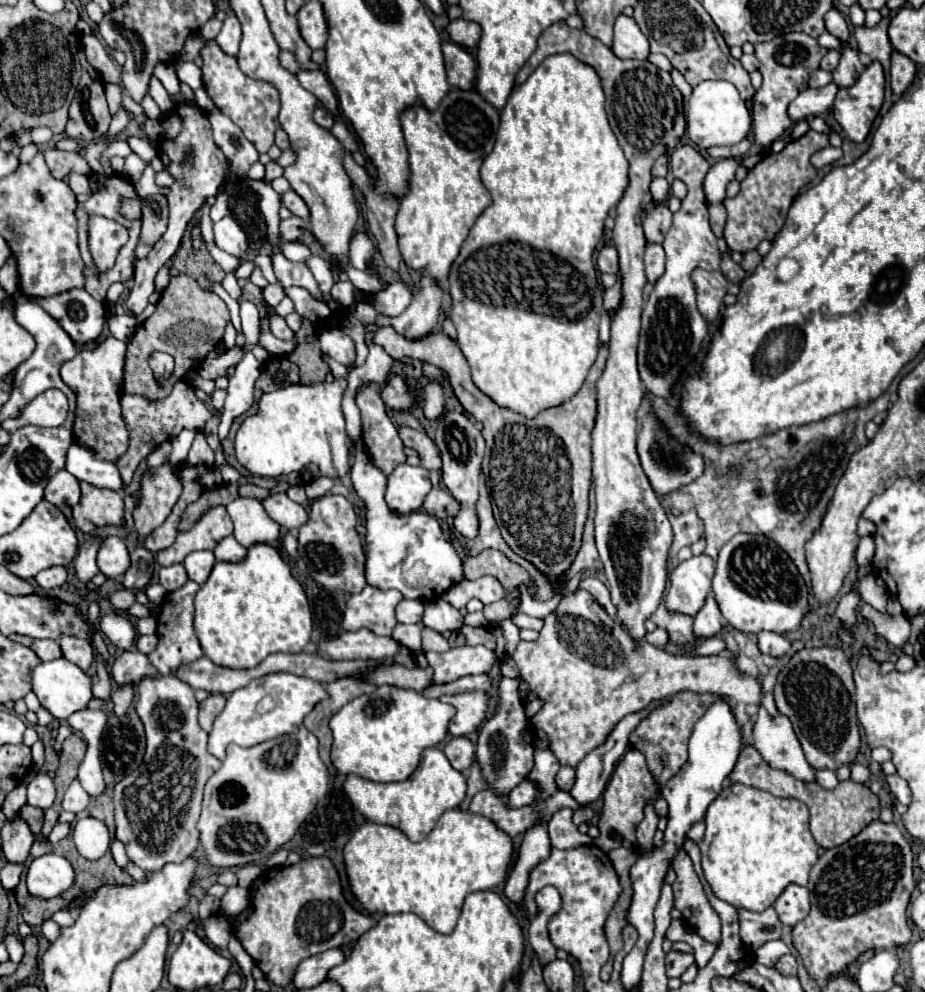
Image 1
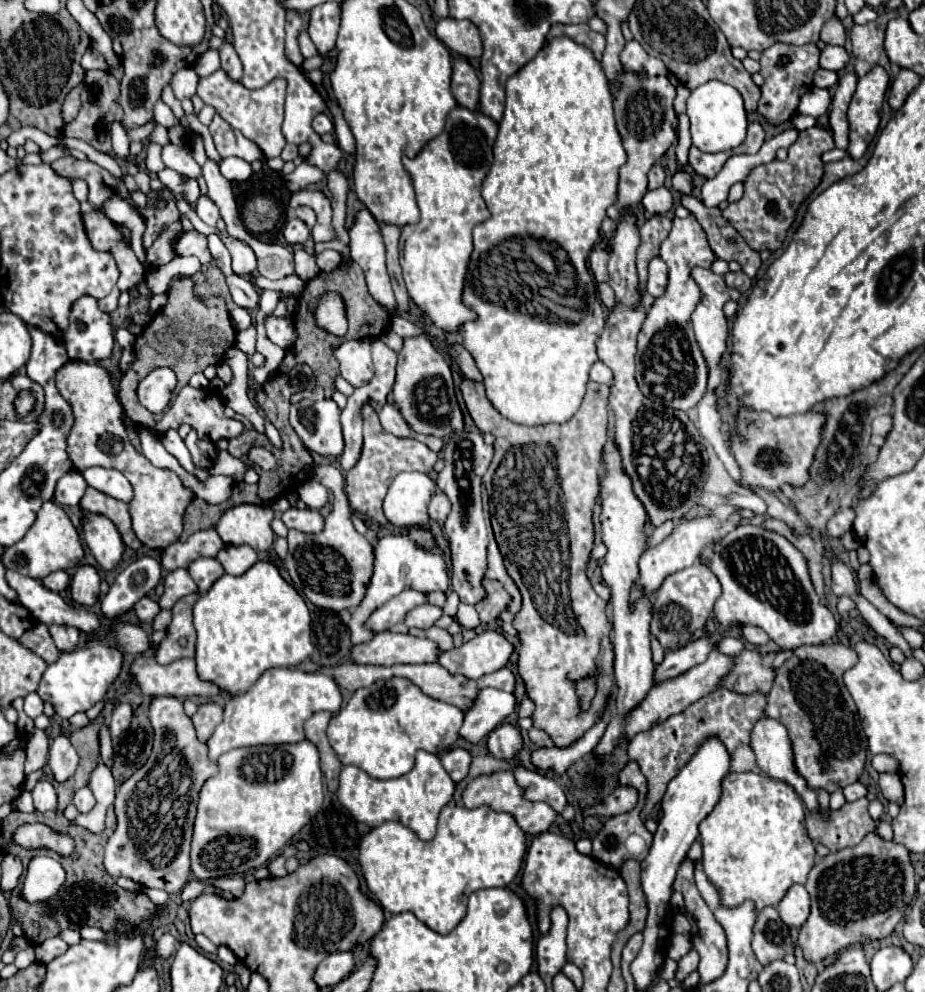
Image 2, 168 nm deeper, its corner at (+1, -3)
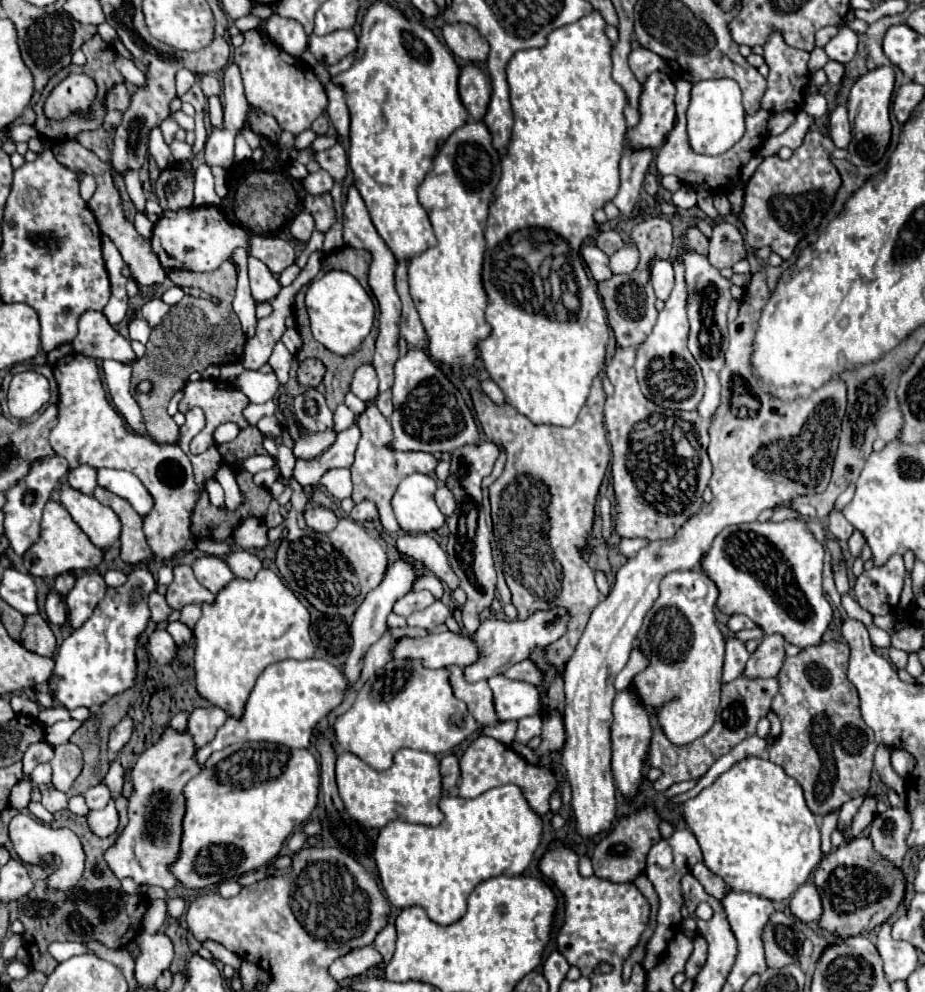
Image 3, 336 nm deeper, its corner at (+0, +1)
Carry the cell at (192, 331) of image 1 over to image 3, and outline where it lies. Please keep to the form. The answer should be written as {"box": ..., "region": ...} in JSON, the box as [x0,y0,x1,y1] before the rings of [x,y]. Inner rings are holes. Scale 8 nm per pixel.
{"box":[131,261,245,443],"region":[[[225,261],[219,269],[209,273],[189,273],[189,271],[169,271],[169,279],[179,287],[197,287],[209,293],[215,301],[205,301],[199,297],[183,297],[181,303],[173,305],[169,315],[163,319],[159,327],[151,331],[145,357],[137,359],[131,375],[131,395],[141,407],[141,415],[145,419],[145,429],[155,443],[177,443],[179,425],[169,417],[167,405],[175,391],[183,389],[193,371],[203,373],[209,365],[221,365],[227,361],[239,361],[243,357],[245,333],[241,331],[241,323],[233,313],[233,297],[237,285],[237,269],[233,261]],[[141,381],[149,381],[153,389],[149,393],[139,393],[137,385]]]}

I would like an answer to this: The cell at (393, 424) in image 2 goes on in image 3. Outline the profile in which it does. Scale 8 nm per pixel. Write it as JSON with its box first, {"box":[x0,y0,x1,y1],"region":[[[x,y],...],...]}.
{"box":[375,389,393,417],"region":[[[389,389],[383,391],[383,393],[379,393],[375,405],[377,405],[377,409],[379,409],[385,417],[389,417],[389,415],[393,413],[393,403],[391,403],[391,393],[389,393]]]}

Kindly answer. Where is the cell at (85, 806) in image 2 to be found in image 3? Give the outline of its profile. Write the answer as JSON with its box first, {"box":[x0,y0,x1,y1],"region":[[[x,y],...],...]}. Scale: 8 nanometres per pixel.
{"box":[85,783,111,809],"region":[[[99,783],[99,785],[95,785],[93,789],[89,789],[89,791],[85,793],[85,799],[87,799],[89,809],[103,809],[103,807],[109,803],[111,795],[109,795],[107,785]]]}

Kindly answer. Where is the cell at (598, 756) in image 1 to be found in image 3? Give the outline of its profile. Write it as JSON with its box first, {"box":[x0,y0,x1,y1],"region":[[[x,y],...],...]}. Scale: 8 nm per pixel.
{"box":[723,637,749,683],"region":[[[731,637],[725,643],[725,665],[723,665],[723,683],[729,683],[737,679],[745,671],[745,663],[749,659],[749,653],[745,649],[745,643]]]}

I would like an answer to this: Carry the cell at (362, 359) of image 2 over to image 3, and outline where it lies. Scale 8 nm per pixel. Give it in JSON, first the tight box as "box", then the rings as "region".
{"box":[351,365,379,403],"region":[[[363,365],[355,371],[351,391],[365,403],[373,401],[379,395],[379,391],[377,391],[377,373],[371,365]]]}

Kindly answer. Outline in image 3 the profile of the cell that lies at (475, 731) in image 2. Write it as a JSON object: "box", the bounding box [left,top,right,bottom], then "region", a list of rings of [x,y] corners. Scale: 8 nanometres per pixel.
{"box":[489,675,541,721],"region":[[[505,675],[489,679],[489,687],[495,695],[495,711],[501,721],[519,721],[529,715],[541,715],[541,693],[535,685],[525,681],[513,681]]]}

